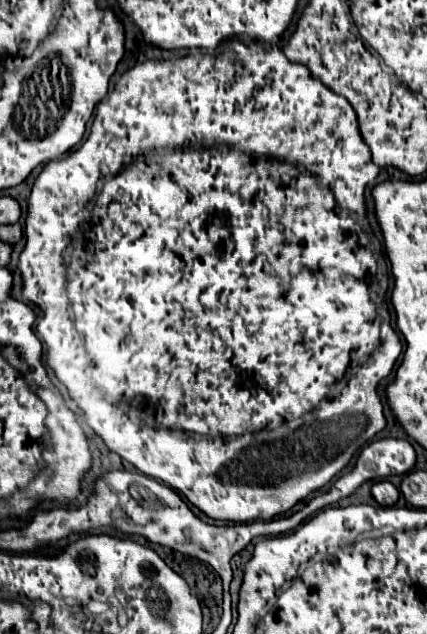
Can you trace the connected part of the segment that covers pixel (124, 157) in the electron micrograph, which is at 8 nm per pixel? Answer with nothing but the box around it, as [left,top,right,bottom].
[18,40,402,522]

